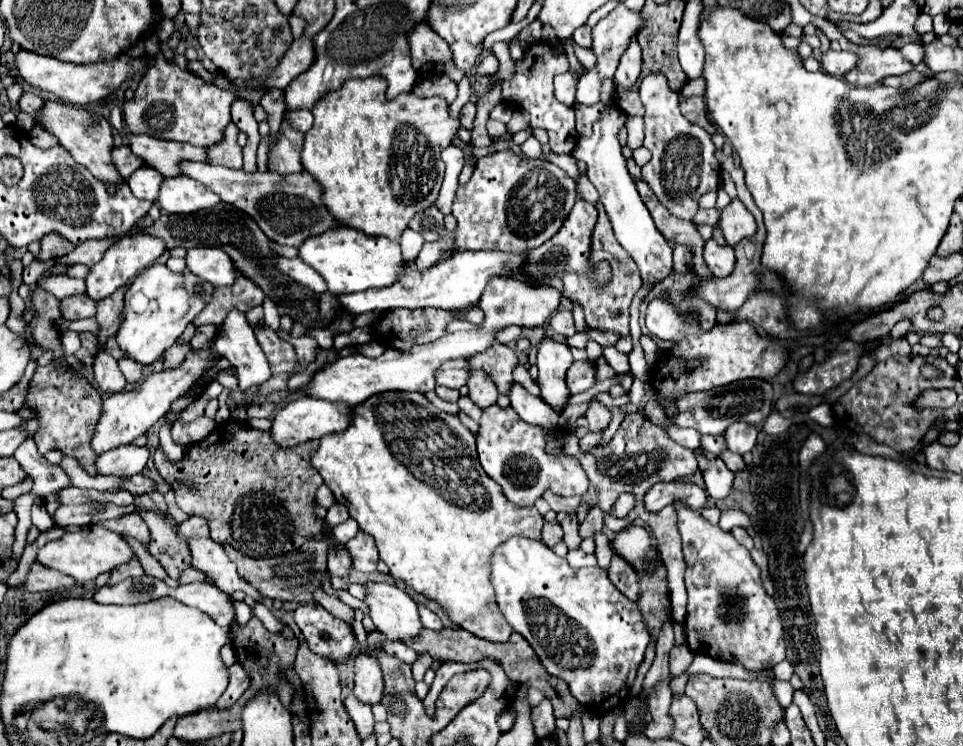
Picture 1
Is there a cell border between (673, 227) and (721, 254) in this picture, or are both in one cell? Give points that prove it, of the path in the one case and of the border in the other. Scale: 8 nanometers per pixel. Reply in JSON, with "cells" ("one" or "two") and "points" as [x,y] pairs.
{"cells":"two","points":[[705,242],[703,252],[705,264],[712,270],[712,273],[715,275],[715,278]]}

